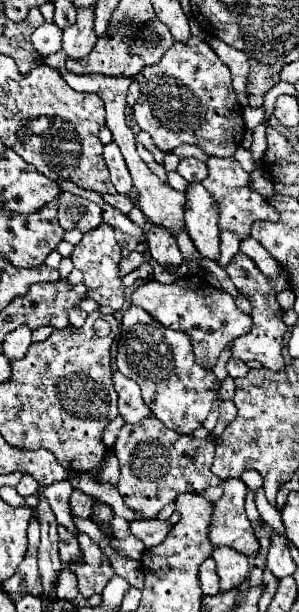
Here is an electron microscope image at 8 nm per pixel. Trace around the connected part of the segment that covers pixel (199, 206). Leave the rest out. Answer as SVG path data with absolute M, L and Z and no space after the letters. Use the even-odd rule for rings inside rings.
M198 182L186 190L186 232L204 258L220 258L220 228L218 228L218 204L206 188Z

